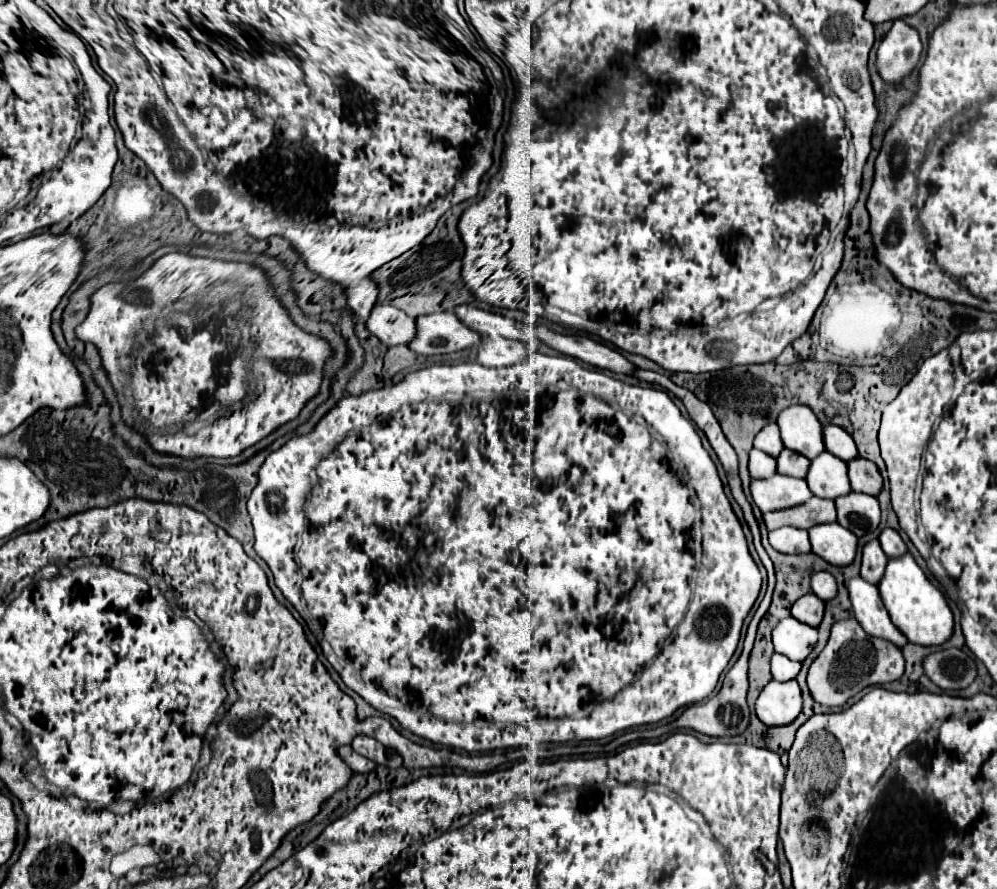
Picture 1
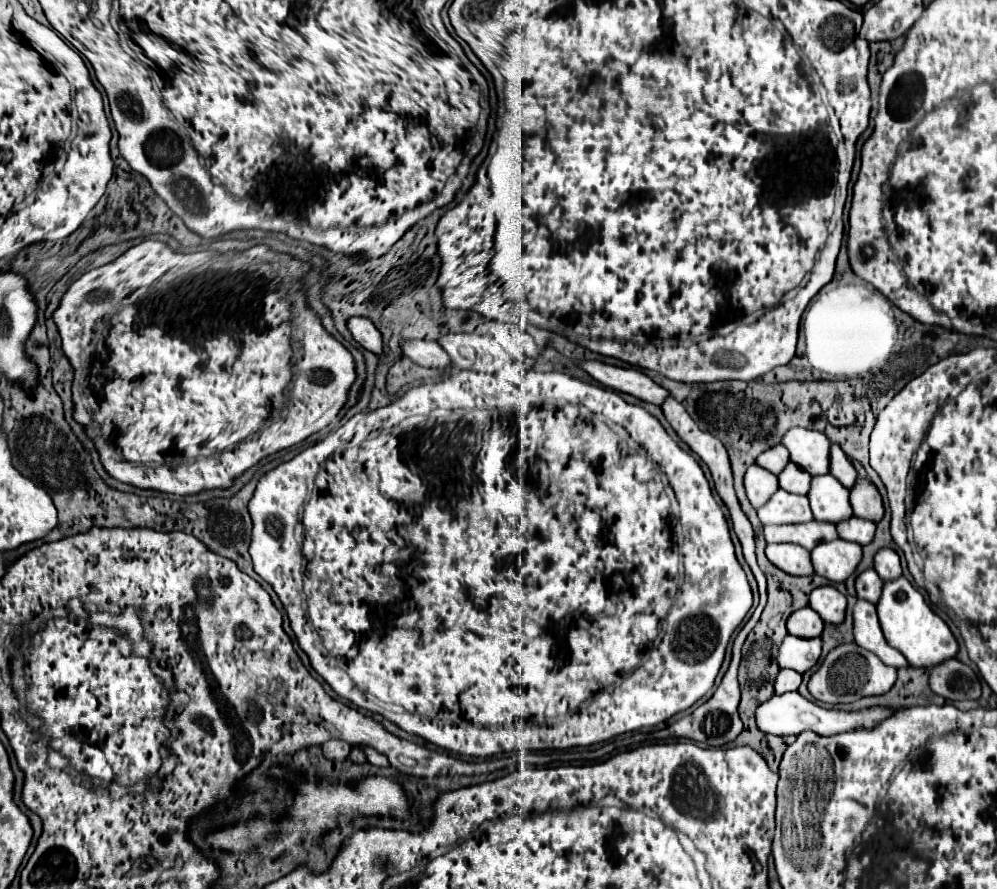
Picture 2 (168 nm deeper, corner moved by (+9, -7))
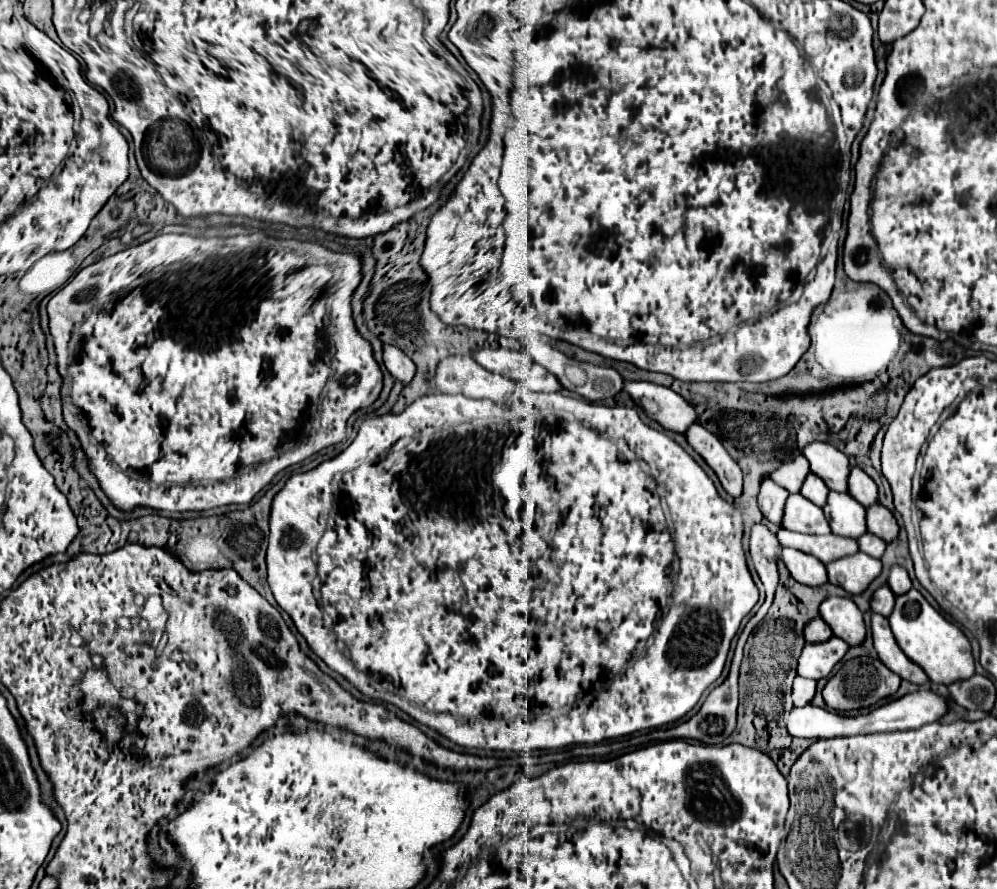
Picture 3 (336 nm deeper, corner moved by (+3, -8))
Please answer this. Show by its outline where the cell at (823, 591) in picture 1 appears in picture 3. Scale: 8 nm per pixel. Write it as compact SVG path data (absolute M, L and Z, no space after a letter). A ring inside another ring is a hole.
M830 596L820 606L822 620L832 628L834 636L842 638L848 646L860 646L866 638L862 612L850 598Z

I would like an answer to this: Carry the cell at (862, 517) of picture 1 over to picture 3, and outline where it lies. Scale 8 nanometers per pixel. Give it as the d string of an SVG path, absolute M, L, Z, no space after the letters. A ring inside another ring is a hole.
M866 532L864 536L858 538L858 546L860 546L860 552L864 552L868 556L874 556L874 558L880 558L886 550L886 544L870 532Z

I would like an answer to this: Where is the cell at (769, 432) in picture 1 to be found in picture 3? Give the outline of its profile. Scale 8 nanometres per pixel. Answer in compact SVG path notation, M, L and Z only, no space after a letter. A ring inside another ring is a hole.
M798 456L792 462L788 462L782 468L778 468L772 474L772 480L778 486L786 488L790 494L798 494L800 488L802 488L802 484L804 484L804 480L806 480L806 476L808 476L808 472L810 472L808 460L804 456Z

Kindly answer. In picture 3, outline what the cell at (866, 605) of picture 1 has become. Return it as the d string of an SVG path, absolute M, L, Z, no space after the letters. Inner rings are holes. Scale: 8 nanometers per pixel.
M872 614L872 638L874 638L874 648L878 652L878 658L884 662L886 668L890 668L902 680L908 680L918 686L930 680L926 672L900 650L896 638L892 636L888 620L880 614Z

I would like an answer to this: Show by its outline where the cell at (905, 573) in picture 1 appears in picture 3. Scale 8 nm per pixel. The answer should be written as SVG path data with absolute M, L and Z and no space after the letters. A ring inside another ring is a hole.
M910 590L908 594L896 598L894 612L890 614L890 626L902 652L910 660L914 660L934 684L950 686L958 680L966 680L976 674L970 640L960 628L940 616L940 612L936 612L918 590Z

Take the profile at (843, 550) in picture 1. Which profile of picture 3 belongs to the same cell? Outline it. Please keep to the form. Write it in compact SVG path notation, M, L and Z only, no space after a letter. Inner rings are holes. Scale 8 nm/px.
M858 552L854 556L840 558L830 562L828 566L828 580L836 586L842 586L848 594L862 594L874 578L882 572L882 562L876 558Z

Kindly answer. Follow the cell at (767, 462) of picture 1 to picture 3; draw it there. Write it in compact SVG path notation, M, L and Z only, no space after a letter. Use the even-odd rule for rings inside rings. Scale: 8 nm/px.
M764 480L760 486L760 494L758 494L758 506L762 510L762 514L776 526L782 524L782 512L784 512L784 504L786 504L788 492L782 490L778 484L774 484L774 480Z

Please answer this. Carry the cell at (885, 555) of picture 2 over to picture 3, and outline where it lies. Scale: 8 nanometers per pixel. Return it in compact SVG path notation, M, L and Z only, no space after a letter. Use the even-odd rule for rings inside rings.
M894 566L892 572L890 572L890 578L888 578L888 586L890 586L890 590L896 596L906 594L912 588L912 582L908 578L908 572L904 568L900 568L900 566Z

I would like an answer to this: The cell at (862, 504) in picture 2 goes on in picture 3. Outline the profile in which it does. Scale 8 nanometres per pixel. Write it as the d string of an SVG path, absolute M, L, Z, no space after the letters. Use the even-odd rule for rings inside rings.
M874 504L866 510L866 524L868 524L868 530L874 532L874 536L882 538L886 544L894 542L898 536L896 518L882 504Z

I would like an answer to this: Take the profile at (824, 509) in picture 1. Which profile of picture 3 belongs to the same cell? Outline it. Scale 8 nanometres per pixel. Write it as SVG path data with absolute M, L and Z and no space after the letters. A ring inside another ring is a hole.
M780 528L778 540L782 546L790 546L790 548L802 550L806 554L812 554L824 564L830 564L834 560L840 560L842 556L852 556L854 552L858 552L856 540L842 538L836 534L810 536L810 534L798 534L798 532L790 532L790 530Z

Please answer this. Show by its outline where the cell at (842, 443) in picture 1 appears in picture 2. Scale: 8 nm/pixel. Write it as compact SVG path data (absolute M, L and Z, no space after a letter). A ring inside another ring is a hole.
M838 443L830 445L830 473L836 479L840 479L840 483L848 489L854 485L854 481L858 477L852 461L846 457L846 453L842 451L842 447Z

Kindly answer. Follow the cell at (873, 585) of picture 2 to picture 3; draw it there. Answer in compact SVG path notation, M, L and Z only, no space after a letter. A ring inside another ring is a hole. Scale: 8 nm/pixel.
M888 586L878 588L878 590L874 592L874 596L872 596L872 602L870 602L872 612L888 618L890 612L894 610L894 598L896 598L896 596L894 596L894 592L892 592Z

